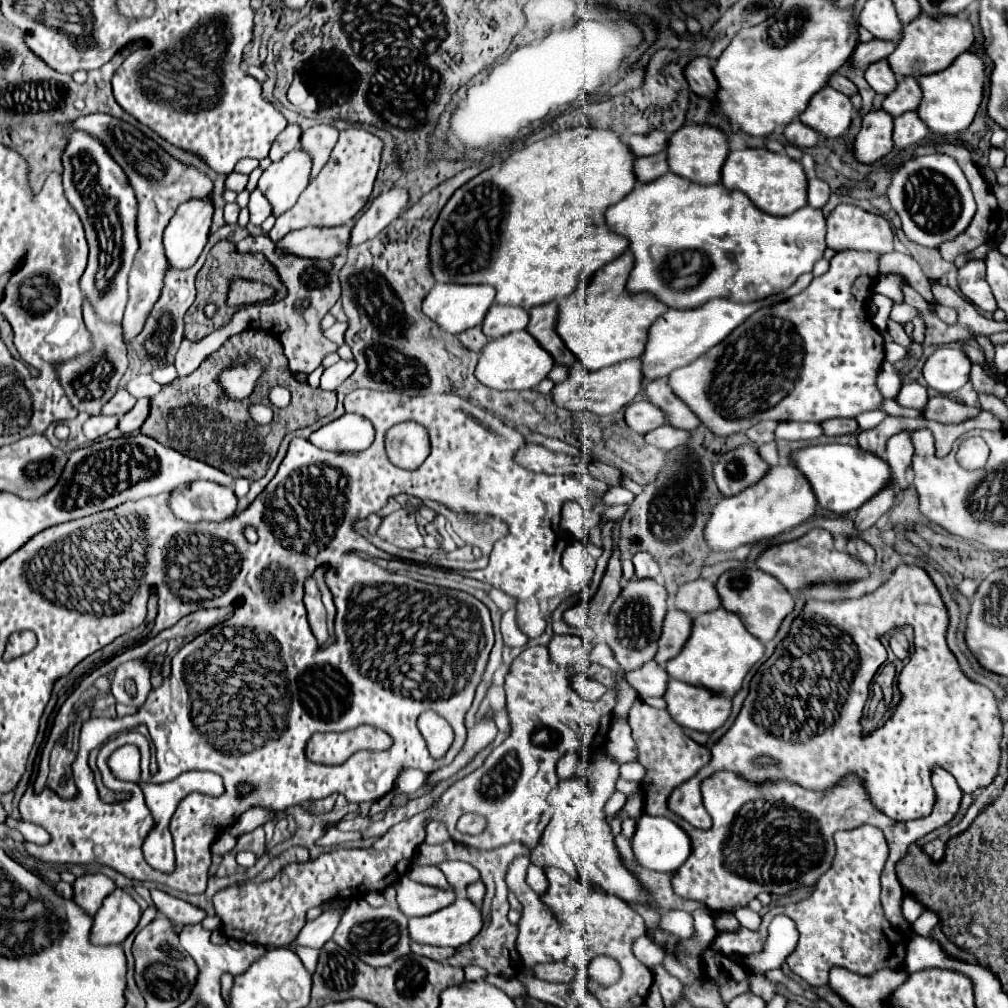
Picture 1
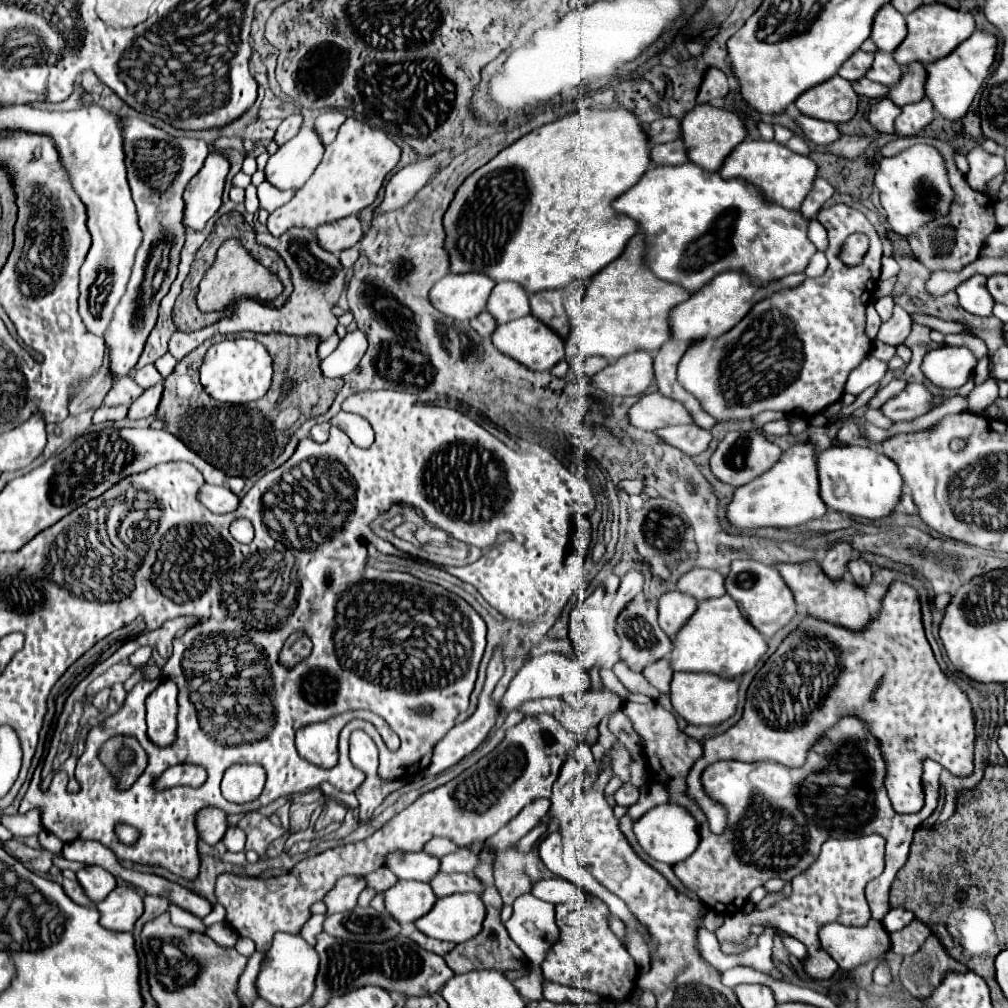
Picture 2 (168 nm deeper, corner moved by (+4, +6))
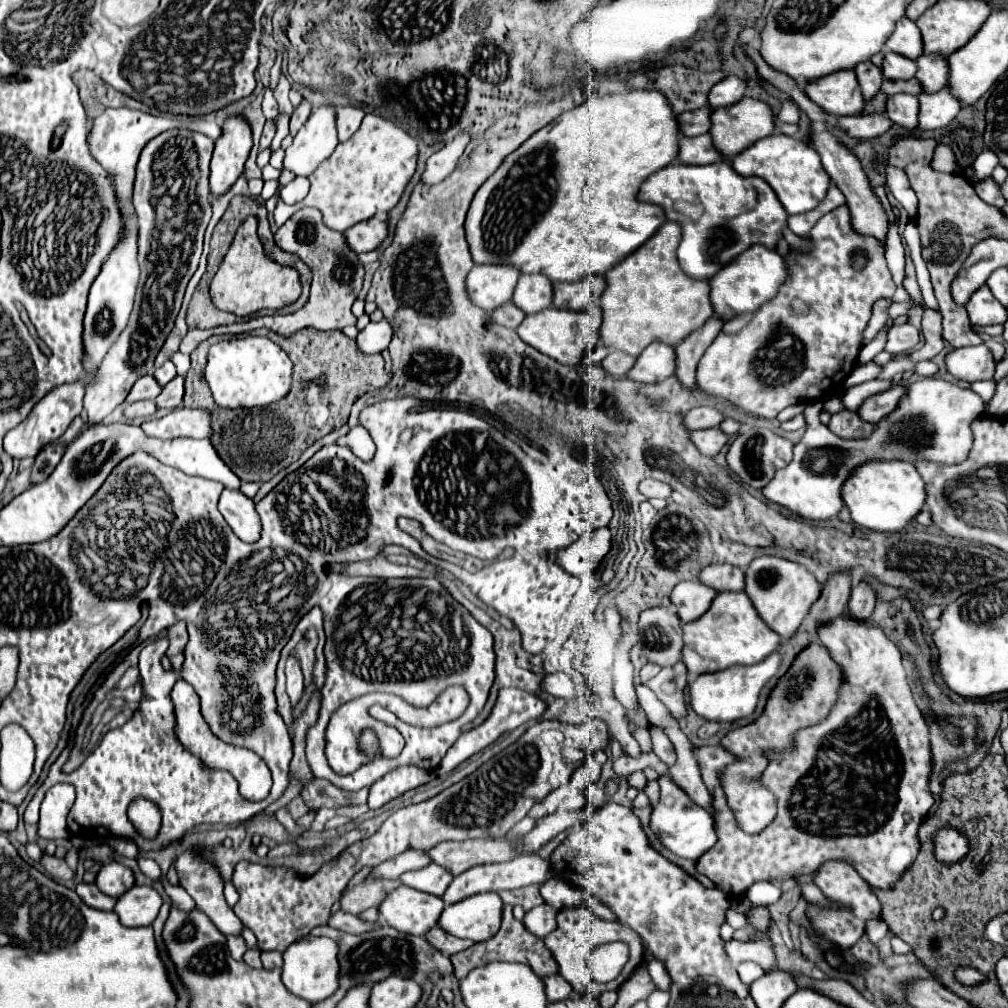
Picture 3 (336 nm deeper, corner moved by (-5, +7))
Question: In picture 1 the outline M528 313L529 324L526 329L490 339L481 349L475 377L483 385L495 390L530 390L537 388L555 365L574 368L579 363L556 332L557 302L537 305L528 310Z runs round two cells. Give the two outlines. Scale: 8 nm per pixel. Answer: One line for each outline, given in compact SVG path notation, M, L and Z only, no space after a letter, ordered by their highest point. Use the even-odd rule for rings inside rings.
M546 303L545 305L537 305L528 310L529 324L528 331L541 344L556 365L563 365L569 368L579 363L578 358L567 349L562 337L556 332L558 305L555 303Z
M526 329L490 339L480 351L475 377L480 383L495 390L530 390L548 377L555 360Z

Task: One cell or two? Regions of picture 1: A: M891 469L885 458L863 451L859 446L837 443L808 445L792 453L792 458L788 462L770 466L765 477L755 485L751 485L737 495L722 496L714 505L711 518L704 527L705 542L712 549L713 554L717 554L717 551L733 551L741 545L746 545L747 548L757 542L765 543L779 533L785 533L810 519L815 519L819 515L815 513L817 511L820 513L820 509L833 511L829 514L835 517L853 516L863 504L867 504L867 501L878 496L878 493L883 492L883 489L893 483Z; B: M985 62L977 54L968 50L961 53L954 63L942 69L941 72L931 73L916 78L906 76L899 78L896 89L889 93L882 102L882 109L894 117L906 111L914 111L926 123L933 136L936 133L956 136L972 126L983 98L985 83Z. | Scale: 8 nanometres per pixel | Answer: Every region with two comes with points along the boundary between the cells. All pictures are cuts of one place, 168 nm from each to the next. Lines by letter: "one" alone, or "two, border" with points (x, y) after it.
A: two, border (788, 461), (793, 463), (808, 480), (819, 509)
B: two, border (918, 78), (921, 99), (916, 109)

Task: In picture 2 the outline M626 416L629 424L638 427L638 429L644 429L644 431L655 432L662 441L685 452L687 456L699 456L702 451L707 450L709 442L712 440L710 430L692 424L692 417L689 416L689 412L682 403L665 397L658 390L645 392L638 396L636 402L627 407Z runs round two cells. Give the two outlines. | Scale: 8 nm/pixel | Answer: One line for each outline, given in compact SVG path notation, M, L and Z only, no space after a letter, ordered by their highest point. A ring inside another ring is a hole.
M658 390L638 396L636 402L627 407L626 416L629 424L652 432L667 426L692 424L684 405Z
M694 424L672 425L654 432L662 441L685 452L687 456L699 456L707 450L712 440L710 430Z

